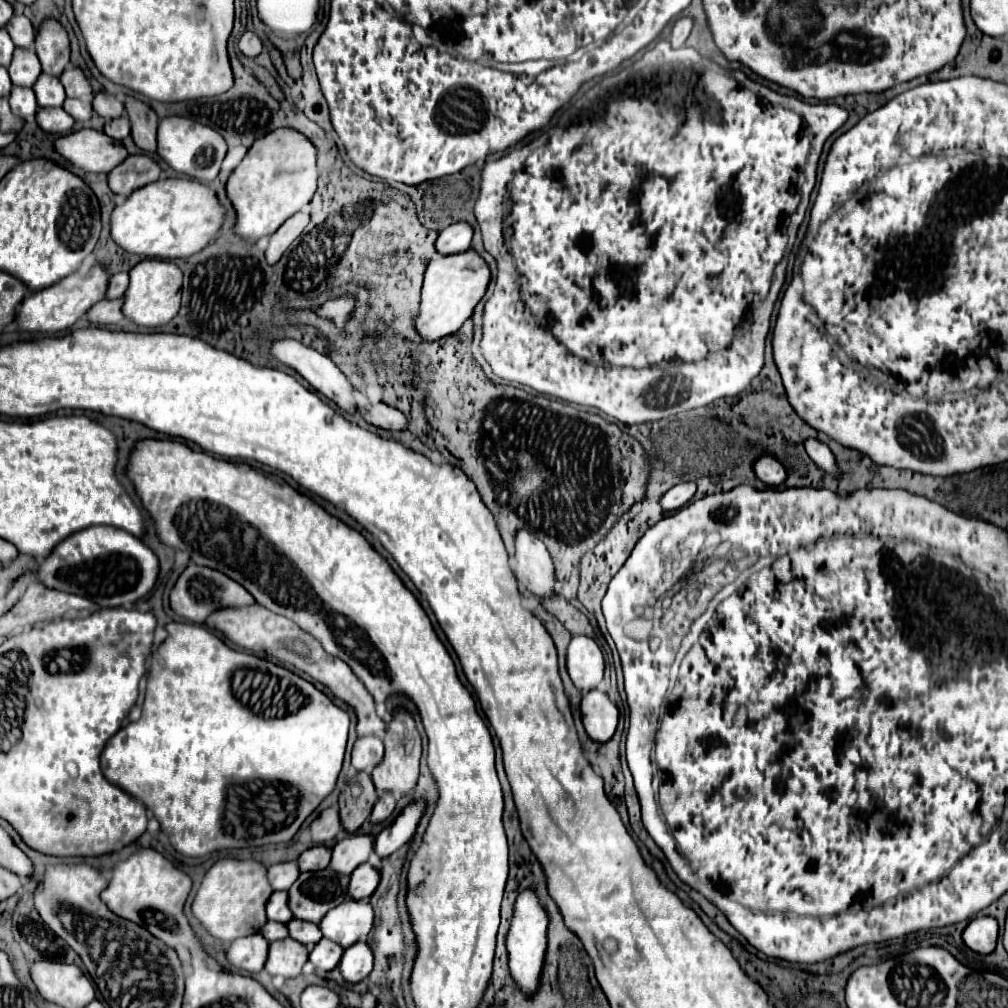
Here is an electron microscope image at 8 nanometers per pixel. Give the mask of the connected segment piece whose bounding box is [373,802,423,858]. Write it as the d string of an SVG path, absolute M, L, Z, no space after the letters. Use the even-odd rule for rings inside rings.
M415 802L411 806L407 806L391 826L383 828L373 844L373 852L379 858L387 858L389 854L393 854L395 850L399 850L401 846L407 844L407 840L413 836L417 822L423 814L423 802Z

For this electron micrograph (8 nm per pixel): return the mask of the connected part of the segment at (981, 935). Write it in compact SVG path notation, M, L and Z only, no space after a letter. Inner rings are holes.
M977 916L969 922L969 926L963 932L965 944L979 952L979 954L989 954L995 950L999 936L999 926L993 916Z

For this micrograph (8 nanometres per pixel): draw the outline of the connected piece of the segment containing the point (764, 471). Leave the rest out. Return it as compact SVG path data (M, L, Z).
M763 456L759 462L755 462L755 474L767 486L781 486L787 480L785 468L779 462L775 462L775 458L767 458L767 456Z

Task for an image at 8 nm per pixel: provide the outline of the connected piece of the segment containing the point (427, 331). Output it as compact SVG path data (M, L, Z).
M475 250L453 254L449 258L433 258L425 270L419 306L413 320L421 342L435 342L449 334L455 334L455 330L459 330L461 324L473 314L473 308L485 294L487 284L489 268L485 260L475 254Z

